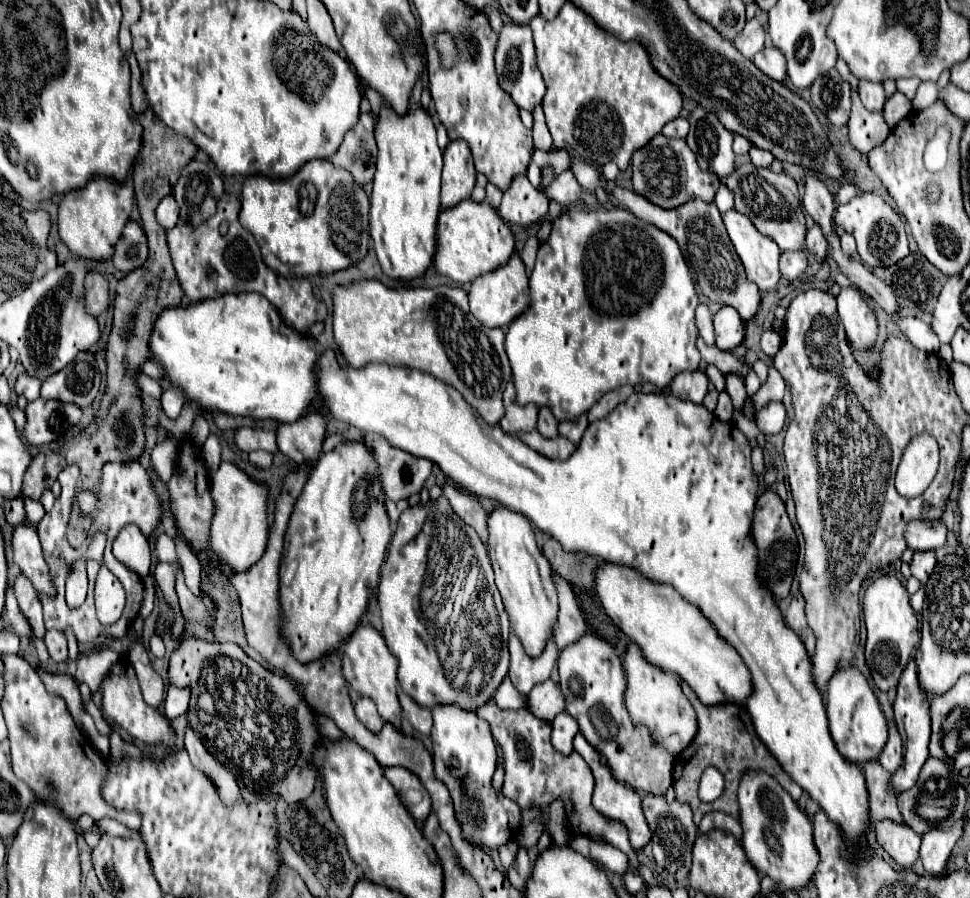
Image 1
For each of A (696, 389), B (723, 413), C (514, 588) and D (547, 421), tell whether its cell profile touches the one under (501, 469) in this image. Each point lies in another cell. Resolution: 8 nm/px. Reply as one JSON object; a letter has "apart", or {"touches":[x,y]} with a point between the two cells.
{"A":{"touches":[684,399]},"B":{"touches":[719,418]},"C":{"touches":[518,512]},"D":"apart"}

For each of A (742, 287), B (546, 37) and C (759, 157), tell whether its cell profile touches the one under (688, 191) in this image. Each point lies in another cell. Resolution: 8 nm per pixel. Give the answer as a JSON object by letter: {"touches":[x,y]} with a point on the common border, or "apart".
{"A":{"touches":[667,208]},"B":{"touches":[642,146]},"C":"apart"}

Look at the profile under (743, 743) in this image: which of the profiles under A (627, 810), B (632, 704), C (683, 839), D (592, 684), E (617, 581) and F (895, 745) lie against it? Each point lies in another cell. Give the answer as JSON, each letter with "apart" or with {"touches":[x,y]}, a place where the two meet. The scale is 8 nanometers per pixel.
{"A":"apart","B":{"touches":[696,716]},"C":{"touches":[691,808]},"D":{"touches":[672,771]},"E":{"touches":[704,702]},"F":"apart"}

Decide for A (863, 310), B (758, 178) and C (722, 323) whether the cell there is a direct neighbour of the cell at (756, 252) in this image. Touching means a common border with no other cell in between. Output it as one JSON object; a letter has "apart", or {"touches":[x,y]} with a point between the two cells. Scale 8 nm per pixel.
{"A":"apart","B":{"touches":[758,229]},"C":"apart"}

